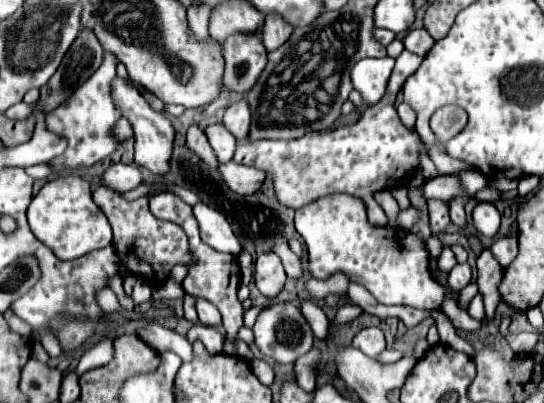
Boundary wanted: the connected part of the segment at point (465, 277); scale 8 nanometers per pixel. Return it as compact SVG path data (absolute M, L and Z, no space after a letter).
M465 262L465 264L455 264L455 268L447 276L447 282L453 290L463 290L471 282L471 278L473 278L471 266Z

